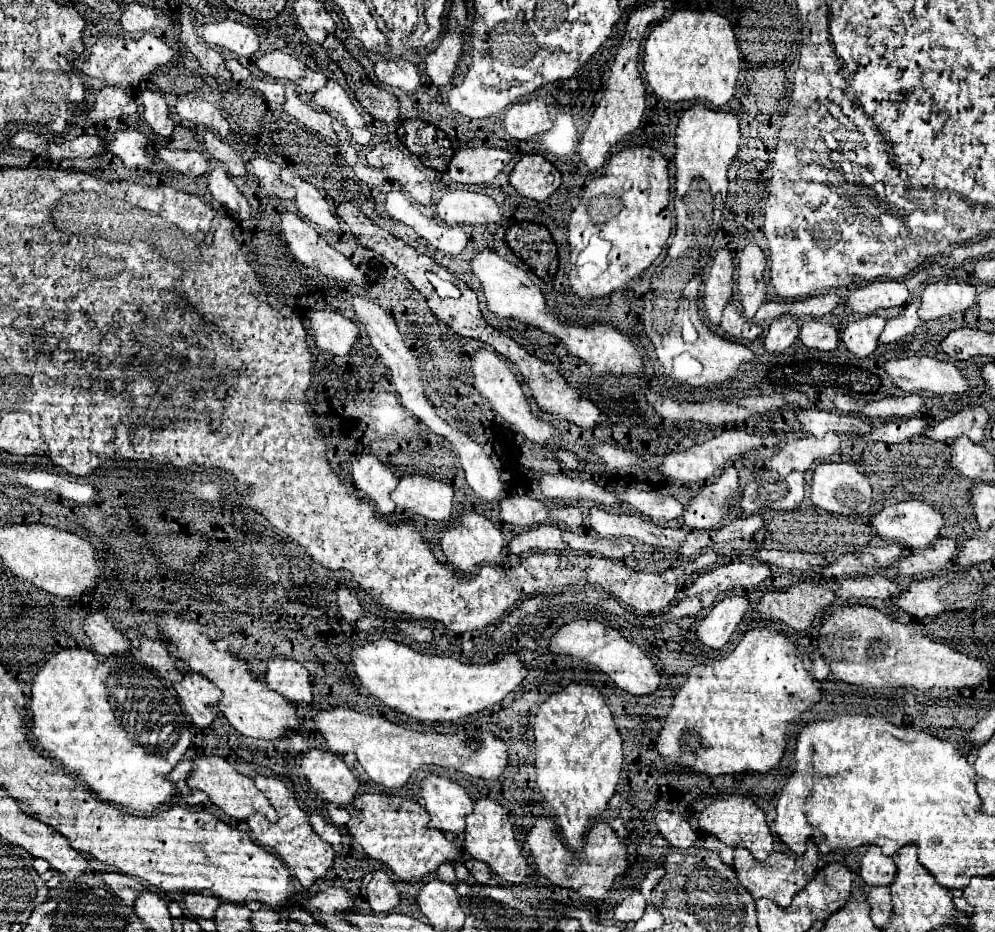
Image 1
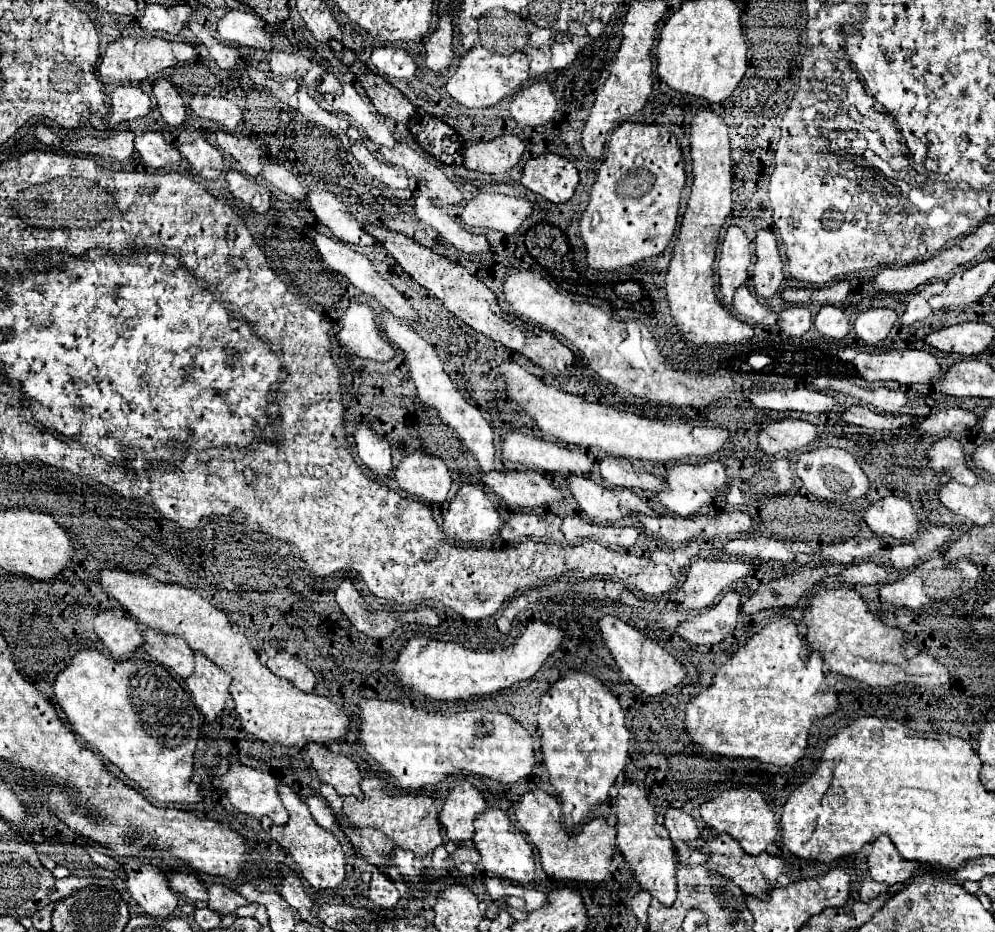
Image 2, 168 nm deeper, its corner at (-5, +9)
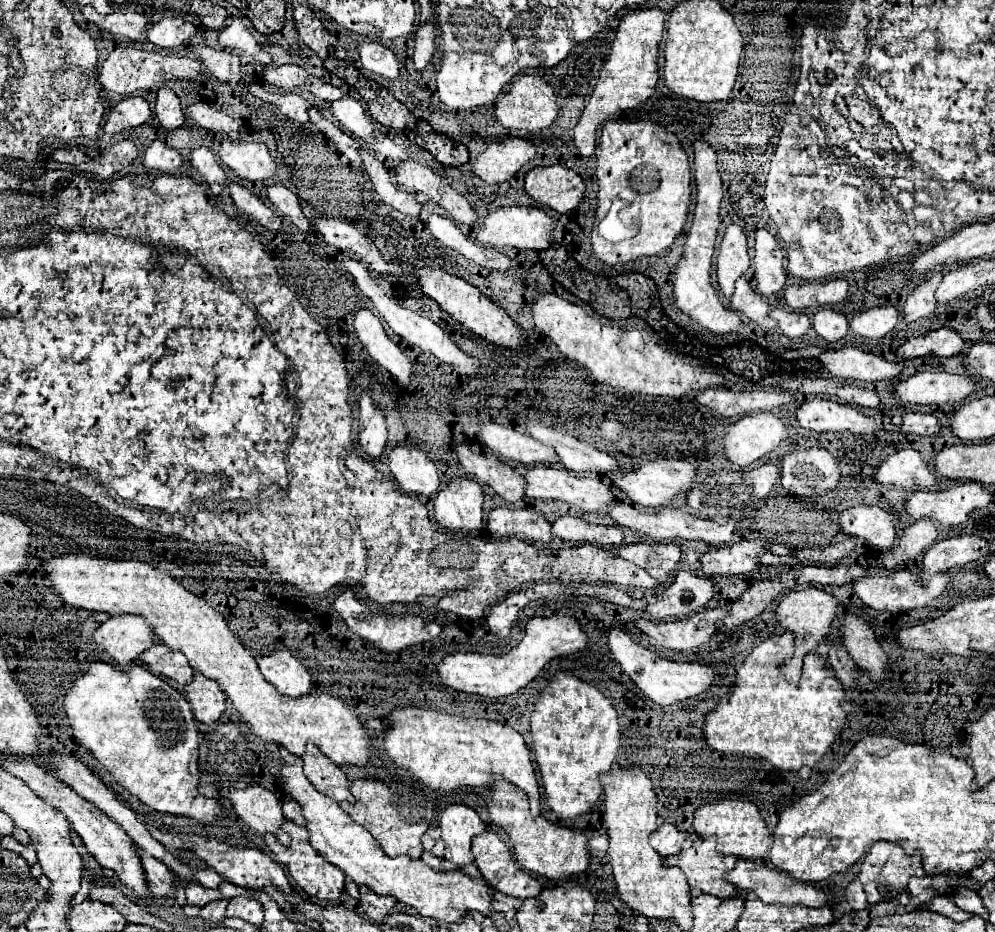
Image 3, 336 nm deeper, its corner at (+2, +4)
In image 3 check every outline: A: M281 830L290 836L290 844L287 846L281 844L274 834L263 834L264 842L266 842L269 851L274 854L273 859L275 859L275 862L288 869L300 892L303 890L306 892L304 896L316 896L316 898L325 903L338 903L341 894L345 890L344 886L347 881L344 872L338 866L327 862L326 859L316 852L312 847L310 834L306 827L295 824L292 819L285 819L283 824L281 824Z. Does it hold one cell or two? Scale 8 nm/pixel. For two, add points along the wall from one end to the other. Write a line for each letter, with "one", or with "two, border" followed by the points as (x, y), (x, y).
A: one

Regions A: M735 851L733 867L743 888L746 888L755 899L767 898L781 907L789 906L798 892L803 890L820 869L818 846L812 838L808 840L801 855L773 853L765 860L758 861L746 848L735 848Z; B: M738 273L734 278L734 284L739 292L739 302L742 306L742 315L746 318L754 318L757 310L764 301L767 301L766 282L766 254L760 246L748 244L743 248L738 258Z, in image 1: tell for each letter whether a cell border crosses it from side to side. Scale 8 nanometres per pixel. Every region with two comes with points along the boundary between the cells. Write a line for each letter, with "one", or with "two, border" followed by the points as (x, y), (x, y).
A: one
B: one

